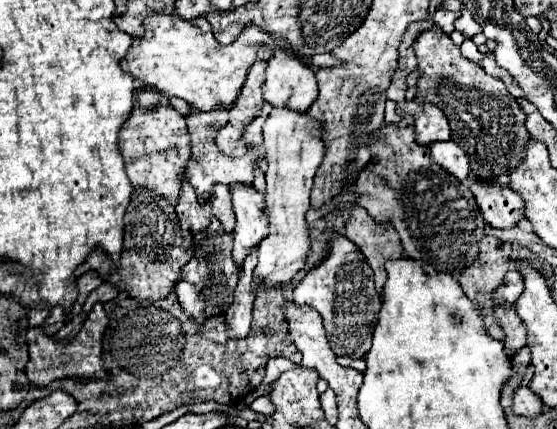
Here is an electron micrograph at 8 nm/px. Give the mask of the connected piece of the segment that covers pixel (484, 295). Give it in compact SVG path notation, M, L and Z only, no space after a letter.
M485 236L479 248L479 262L473 262L471 268L461 272L459 284L463 286L465 296L483 308L491 306L491 294L503 284L511 262L511 244Z

